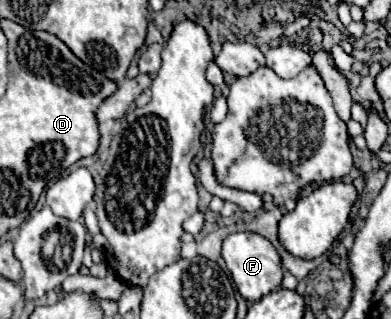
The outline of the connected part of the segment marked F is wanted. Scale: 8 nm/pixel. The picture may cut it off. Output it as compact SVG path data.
M252 232L230 234L222 244L222 258L236 282L238 292L242 294L242 298L246 302L256 302L262 296L280 288L280 282L282 282L280 256L274 250L274 246L266 238L262 238L260 234L252 234Z

